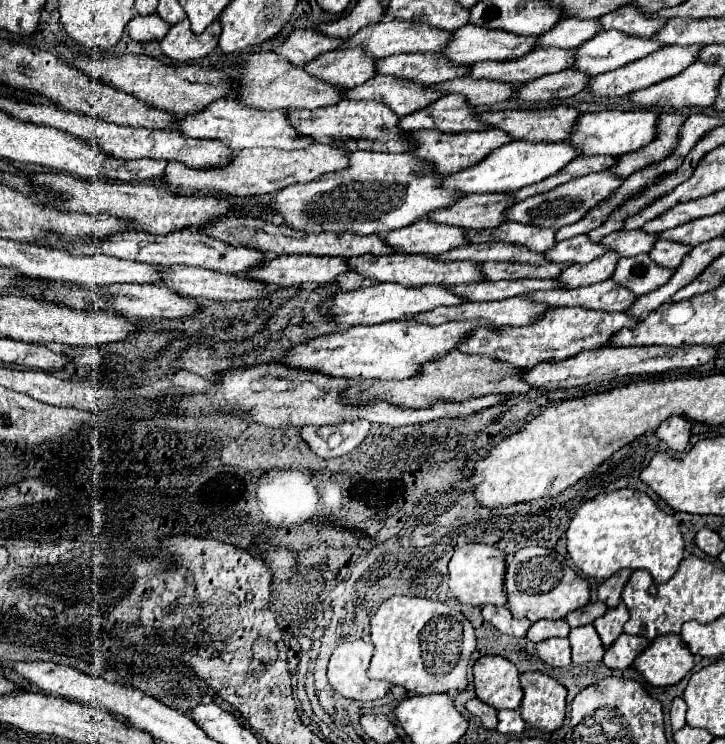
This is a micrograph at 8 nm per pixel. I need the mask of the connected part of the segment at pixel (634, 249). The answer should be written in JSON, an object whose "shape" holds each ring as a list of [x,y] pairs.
{"shape":[[[621,230],[621,232],[613,232],[605,236],[601,244],[605,244],[605,248],[615,250],[627,258],[637,254],[649,254],[657,242],[657,236],[659,234],[651,234],[645,230]]]}

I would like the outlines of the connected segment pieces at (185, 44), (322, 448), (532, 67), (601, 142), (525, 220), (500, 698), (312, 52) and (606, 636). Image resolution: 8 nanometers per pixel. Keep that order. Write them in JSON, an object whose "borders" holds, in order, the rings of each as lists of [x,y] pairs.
{"borders":[[[[183,20],[181,24],[171,26],[167,36],[161,40],[161,50],[173,62],[189,62],[205,58],[217,46],[219,34],[221,34],[219,20],[215,20],[201,36],[193,36],[189,20]]],[[[353,420],[341,426],[305,426],[301,436],[317,456],[339,458],[353,452],[365,440],[369,428],[367,420]]],[[[537,48],[529,56],[507,62],[481,62],[471,66],[471,78],[503,80],[513,84],[525,84],[545,74],[567,70],[575,64],[575,50],[569,48]]],[[[603,110],[593,114],[583,114],[571,138],[569,144],[581,144],[581,154],[585,152],[637,152],[643,146],[647,146],[657,136],[657,124],[659,124],[659,112],[653,110]]],[[[601,172],[601,174],[589,174],[583,178],[577,178],[573,182],[561,184],[555,190],[547,194],[539,194],[533,198],[527,198],[523,202],[517,202],[513,208],[507,210],[507,218],[513,222],[521,224],[539,224],[541,228],[563,228],[567,224],[575,224],[581,220],[589,210],[597,208],[601,202],[609,200],[613,192],[623,184],[623,178],[611,174],[611,172]]],[[[483,656],[475,662],[473,686],[477,698],[497,710],[517,710],[523,700],[519,672],[501,656]]],[[[295,30],[279,48],[277,54],[283,54],[289,58],[293,64],[303,66],[315,60],[317,56],[337,50],[343,44],[341,38],[331,38],[323,32],[315,30]]],[[[619,604],[617,608],[607,610],[607,614],[601,616],[601,620],[593,622],[593,626],[595,626],[595,630],[597,630],[605,648],[609,648],[619,638],[627,620],[629,620],[629,612],[627,612],[625,604]]]]}

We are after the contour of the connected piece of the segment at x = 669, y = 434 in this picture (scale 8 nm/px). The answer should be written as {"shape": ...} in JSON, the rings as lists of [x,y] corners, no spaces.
{"shape":[[[669,416],[659,428],[657,428],[657,438],[665,442],[667,448],[673,452],[683,452],[689,444],[691,438],[691,428],[693,422],[685,420],[683,416]]]}

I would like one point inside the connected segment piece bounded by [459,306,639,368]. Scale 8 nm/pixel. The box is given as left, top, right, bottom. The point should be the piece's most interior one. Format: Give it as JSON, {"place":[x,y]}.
{"place":[564,332]}

